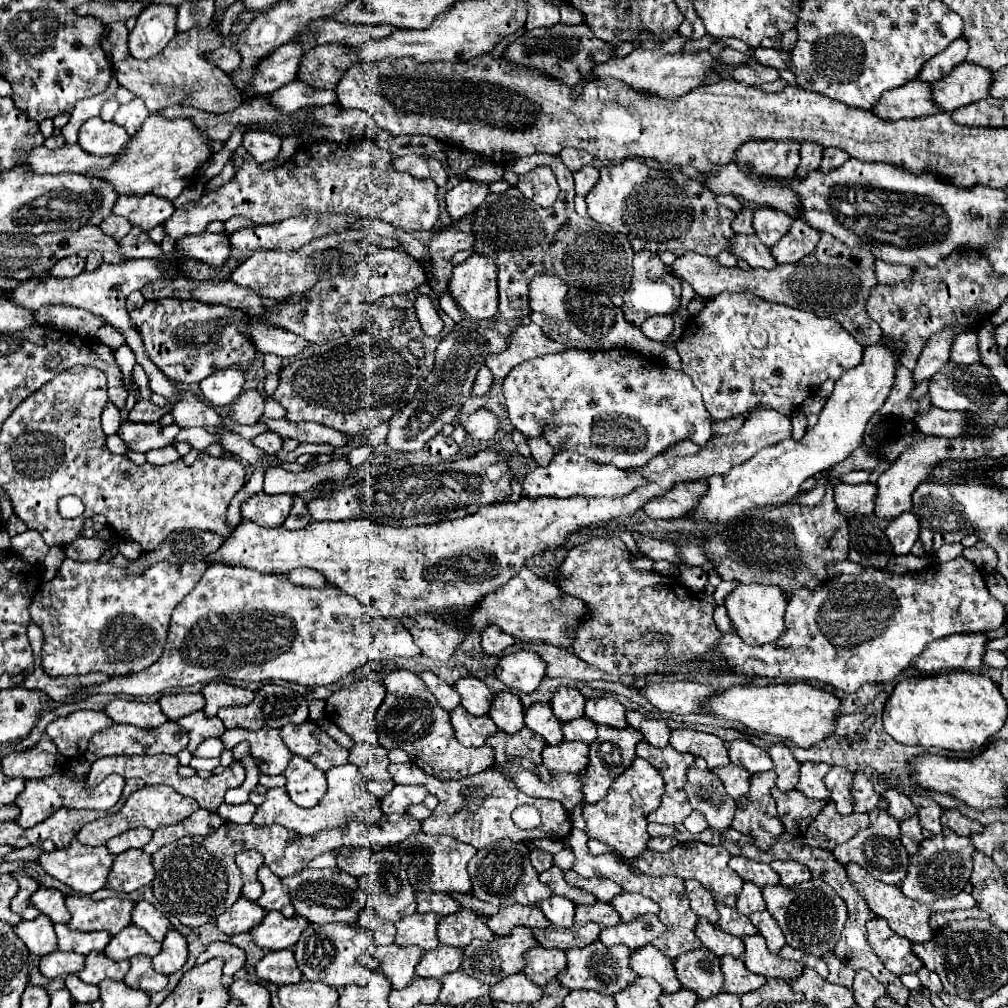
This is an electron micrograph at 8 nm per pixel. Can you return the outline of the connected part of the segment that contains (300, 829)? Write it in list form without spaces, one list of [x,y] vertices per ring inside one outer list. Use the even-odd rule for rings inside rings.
[[[342,764],[342,766],[328,770],[328,792],[314,808],[294,810],[294,802],[288,798],[288,792],[284,788],[270,788],[266,794],[266,802],[256,808],[252,822],[258,826],[280,824],[280,826],[292,830],[296,836],[304,838],[304,836],[316,836],[322,830],[344,828],[350,822],[372,824],[372,822],[378,822],[380,816],[382,816],[380,800],[372,792],[368,792],[362,774],[356,770],[356,766]]]

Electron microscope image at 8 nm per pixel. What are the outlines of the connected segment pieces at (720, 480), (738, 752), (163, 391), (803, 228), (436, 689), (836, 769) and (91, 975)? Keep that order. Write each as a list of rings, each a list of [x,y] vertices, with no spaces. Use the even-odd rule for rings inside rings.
[[[882,342],[866,346],[860,366],[842,374],[824,410],[820,412],[816,426],[812,426],[802,440],[788,438],[784,442],[778,442],[776,446],[760,450],[758,454],[754,454],[752,460],[744,462],[742,466],[734,466],[728,474],[708,478],[708,494],[702,496],[698,508],[688,516],[696,522],[722,524],[754,508],[780,506],[792,502],[794,496],[800,492],[800,484],[804,480],[834,468],[856,448],[860,448],[870,416],[886,402],[890,394],[896,364],[898,354],[888,350]]]
[[[734,740],[728,744],[728,758],[732,764],[744,766],[750,774],[772,770],[772,760],[766,750],[754,746],[748,740]]]
[[[172,252],[172,254],[166,254],[166,256],[160,256],[160,258],[152,258],[152,260],[128,260],[128,262],[118,262],[118,264],[102,264],[98,270],[94,272],[82,272],[78,274],[76,278],[32,278],[32,280],[26,280],[26,282],[20,282],[12,292],[6,294],[8,300],[16,302],[18,306],[24,306],[28,310],[38,310],[46,304],[66,304],[66,306],[76,306],[76,308],[84,308],[92,314],[98,314],[102,316],[108,324],[112,324],[120,334],[124,334],[126,338],[126,344],[132,348],[136,357],[136,362],[146,370],[146,374],[150,376],[150,390],[152,392],[158,392],[160,396],[164,396],[170,404],[178,402],[178,390],[176,386],[172,384],[172,380],[168,380],[158,368],[156,364],[150,360],[146,352],[144,352],[144,344],[142,344],[142,338],[140,334],[134,330],[134,326],[130,324],[130,318],[128,318],[128,312],[124,308],[124,298],[134,292],[134,290],[140,290],[144,288],[146,284],[152,284],[156,280],[162,280],[162,278],[176,278],[176,272],[172,272],[172,266],[182,266],[188,258],[188,254],[184,252]]]
[[[794,220],[788,234],[780,242],[776,242],[776,246],[772,246],[770,250],[778,264],[798,262],[800,258],[808,256],[816,248],[818,240],[820,236],[816,230],[812,230],[812,226],[806,226],[806,222]]]
[[[422,672],[420,678],[422,678],[424,684],[428,686],[428,690],[436,696],[438,704],[440,704],[444,710],[450,712],[450,710],[454,710],[454,708],[460,704],[460,696],[456,694],[456,690],[454,690],[450,684],[446,684],[444,680],[440,680],[434,672]]]
[[[832,766],[832,770],[826,774],[824,782],[828,790],[832,792],[832,800],[836,802],[836,808],[842,816],[852,814],[852,772],[846,770],[844,766]]]
[[[90,952],[86,956],[86,966],[78,974],[78,978],[84,980],[84,982],[88,982],[88,984],[100,984],[106,978],[110,978],[110,980],[122,980],[128,970],[130,970],[130,962],[128,960],[114,962],[114,960],[110,960],[102,952]]]

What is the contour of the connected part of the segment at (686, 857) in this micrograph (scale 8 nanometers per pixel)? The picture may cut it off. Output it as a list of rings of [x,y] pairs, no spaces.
[[[684,842],[684,844],[678,844],[676,848],[672,848],[670,852],[652,852],[652,850],[644,850],[640,856],[632,858],[632,860],[626,860],[630,862],[632,866],[636,866],[638,870],[642,870],[644,874],[650,874],[650,876],[662,876],[662,874],[668,874],[668,876],[678,876],[682,880],[688,880],[688,878],[694,878],[698,880],[704,888],[708,888],[708,892],[714,896],[716,902],[722,902],[726,906],[734,906],[736,904],[736,898],[738,898],[738,892],[742,890],[742,878],[738,878],[738,874],[728,866],[728,860],[730,860],[730,854],[726,848],[722,846],[712,846],[712,844],[704,844],[704,842]]]

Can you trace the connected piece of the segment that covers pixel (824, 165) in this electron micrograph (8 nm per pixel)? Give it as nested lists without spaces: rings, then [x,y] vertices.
[[[826,148],[822,154],[822,162],[820,162],[820,172],[828,172],[828,170],[836,170],[840,168],[844,162],[848,160],[848,154],[844,154],[838,148]]]

